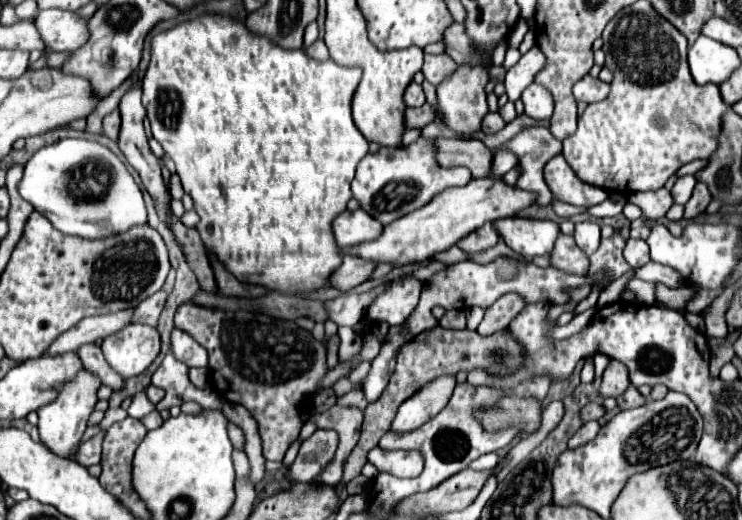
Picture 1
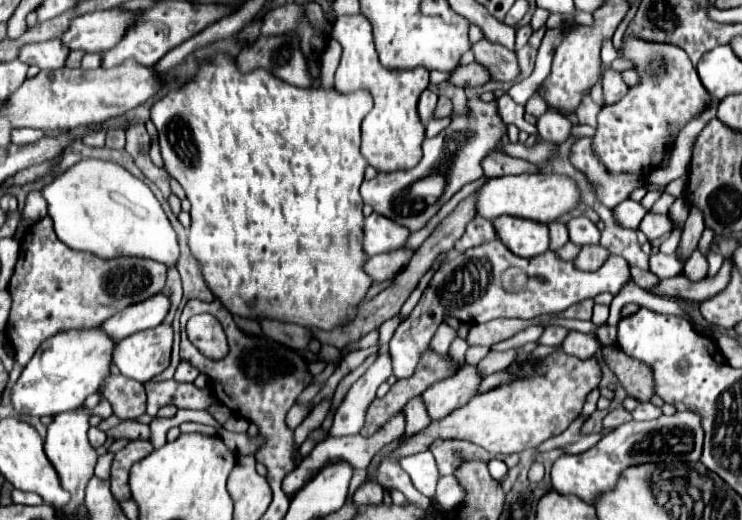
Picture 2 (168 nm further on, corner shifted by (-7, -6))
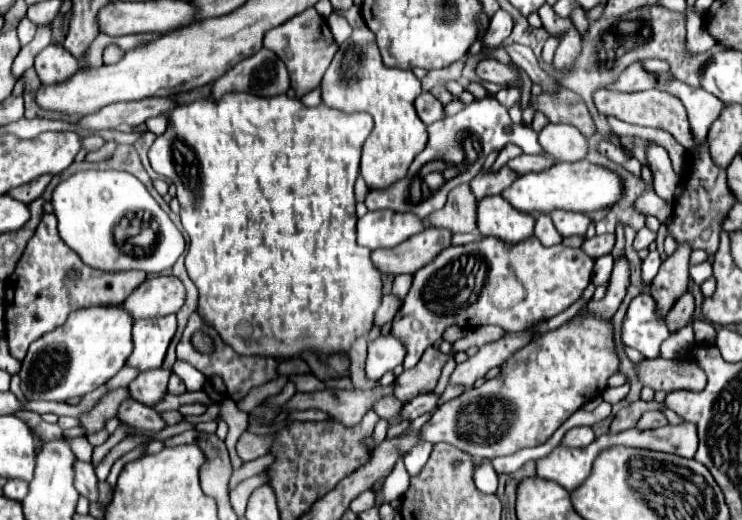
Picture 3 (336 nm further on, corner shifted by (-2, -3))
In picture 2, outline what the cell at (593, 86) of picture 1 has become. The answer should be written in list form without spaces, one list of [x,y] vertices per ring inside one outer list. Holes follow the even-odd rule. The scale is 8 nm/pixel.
[[[613,69],[605,71],[601,85],[603,85],[603,101],[605,101],[605,105],[617,103],[627,91],[627,85],[621,81],[621,73],[617,73]]]

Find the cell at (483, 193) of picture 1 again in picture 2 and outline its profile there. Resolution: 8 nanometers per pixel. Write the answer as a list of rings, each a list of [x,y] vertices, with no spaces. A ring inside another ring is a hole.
[[[525,173],[517,177],[515,175],[493,177],[475,191],[475,197],[477,197],[475,217],[495,221],[501,215],[511,215],[511,217],[523,217],[523,219],[549,223],[569,213],[579,203],[579,189],[575,181],[571,181],[565,175],[543,175],[543,173],[527,175]]]

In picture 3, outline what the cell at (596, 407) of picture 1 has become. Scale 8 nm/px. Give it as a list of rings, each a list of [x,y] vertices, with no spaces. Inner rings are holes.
[[[638,400],[638,402],[630,404],[628,408],[622,408],[622,410],[616,414],[616,418],[612,420],[610,432],[612,432],[612,434],[618,434],[618,432],[622,432],[622,430],[634,428],[634,426],[638,424],[640,416],[642,416],[644,412],[648,412],[648,410],[664,410],[664,404],[658,404],[658,402],[642,402],[642,400]]]

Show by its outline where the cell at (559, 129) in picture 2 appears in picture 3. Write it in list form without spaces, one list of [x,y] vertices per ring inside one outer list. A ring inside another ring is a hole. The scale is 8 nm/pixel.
[[[548,124],[538,134],[540,146],[558,162],[580,162],[588,154],[588,140],[568,124]]]

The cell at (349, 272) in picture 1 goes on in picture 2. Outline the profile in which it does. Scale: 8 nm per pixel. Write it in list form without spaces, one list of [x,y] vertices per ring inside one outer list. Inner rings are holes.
[[[395,249],[395,251],[389,251],[389,253],[381,253],[381,255],[373,255],[371,259],[365,261],[363,265],[363,271],[375,281],[375,283],[381,283],[381,281],[389,281],[397,275],[397,271],[401,267],[405,267],[405,263],[411,259],[411,251],[407,249]]]

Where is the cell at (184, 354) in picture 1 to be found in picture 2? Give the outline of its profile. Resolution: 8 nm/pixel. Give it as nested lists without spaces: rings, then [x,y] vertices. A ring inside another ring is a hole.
[[[185,359],[179,363],[179,367],[175,371],[175,379],[177,381],[189,381],[189,383],[193,383],[197,379],[197,375],[199,375],[199,369],[195,365],[191,365],[189,361],[185,361]]]

